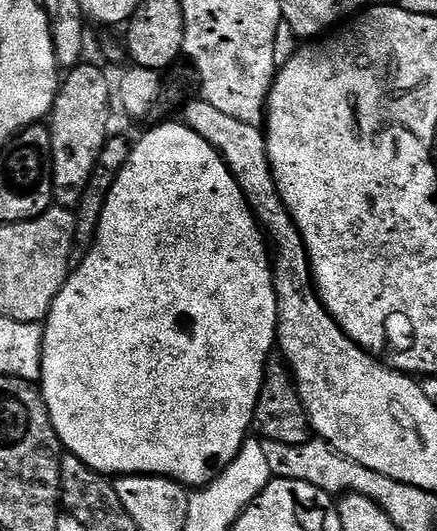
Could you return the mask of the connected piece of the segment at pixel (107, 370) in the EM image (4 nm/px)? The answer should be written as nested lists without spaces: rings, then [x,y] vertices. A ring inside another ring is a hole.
[[[182,122],[160,124],[157,128],[150,129],[140,141],[135,141],[132,144],[132,153],[126,162],[126,166],[122,166],[114,186],[108,191],[108,197],[96,227],[96,238],[92,241],[92,247],[88,250],[88,257],[79,266],[73,267],[67,282],[64,283],[58,294],[58,298],[54,298],[52,308],[48,311],[48,319],[43,321],[42,327],[44,329],[44,344],[42,345],[42,362],[40,363],[40,378],[38,381],[40,394],[44,397],[44,404],[48,407],[50,414],[50,422],[54,426],[61,445],[71,455],[82,458],[82,462],[86,462],[86,466],[90,466],[100,475],[109,478],[117,476],[168,476],[174,482],[183,484],[185,488],[195,490],[203,488],[214,478],[218,478],[218,474],[222,474],[222,470],[226,470],[226,466],[230,466],[230,462],[234,462],[234,458],[238,458],[244,441],[249,439],[252,415],[256,409],[258,394],[264,381],[264,366],[273,355],[274,345],[276,344],[276,291],[272,285],[270,249],[264,239],[264,233],[260,231],[260,225],[256,223],[252,211],[248,208],[248,199],[242,194],[242,190],[232,177],[232,171],[226,166],[224,160],[208,142],[198,134],[194,134],[194,130],[190,130]]]

